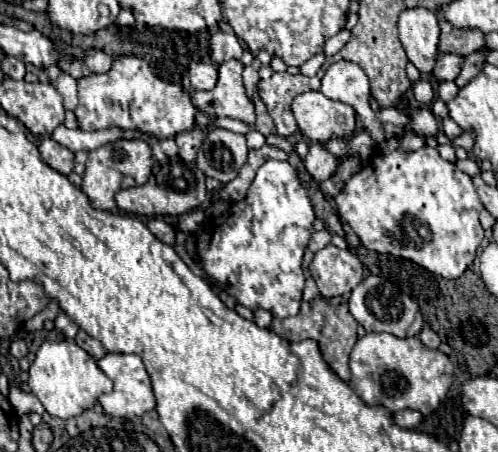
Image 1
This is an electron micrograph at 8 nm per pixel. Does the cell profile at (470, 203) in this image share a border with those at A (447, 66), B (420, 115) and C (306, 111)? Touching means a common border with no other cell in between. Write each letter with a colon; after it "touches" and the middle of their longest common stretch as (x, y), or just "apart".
A: apart
B: touches (408, 122)
C: touches (338, 100)

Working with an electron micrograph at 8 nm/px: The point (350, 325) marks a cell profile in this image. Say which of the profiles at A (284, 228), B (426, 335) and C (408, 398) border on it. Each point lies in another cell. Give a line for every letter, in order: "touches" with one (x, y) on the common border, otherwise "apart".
A: touches (291, 315)
B: apart
C: touches (349, 359)

